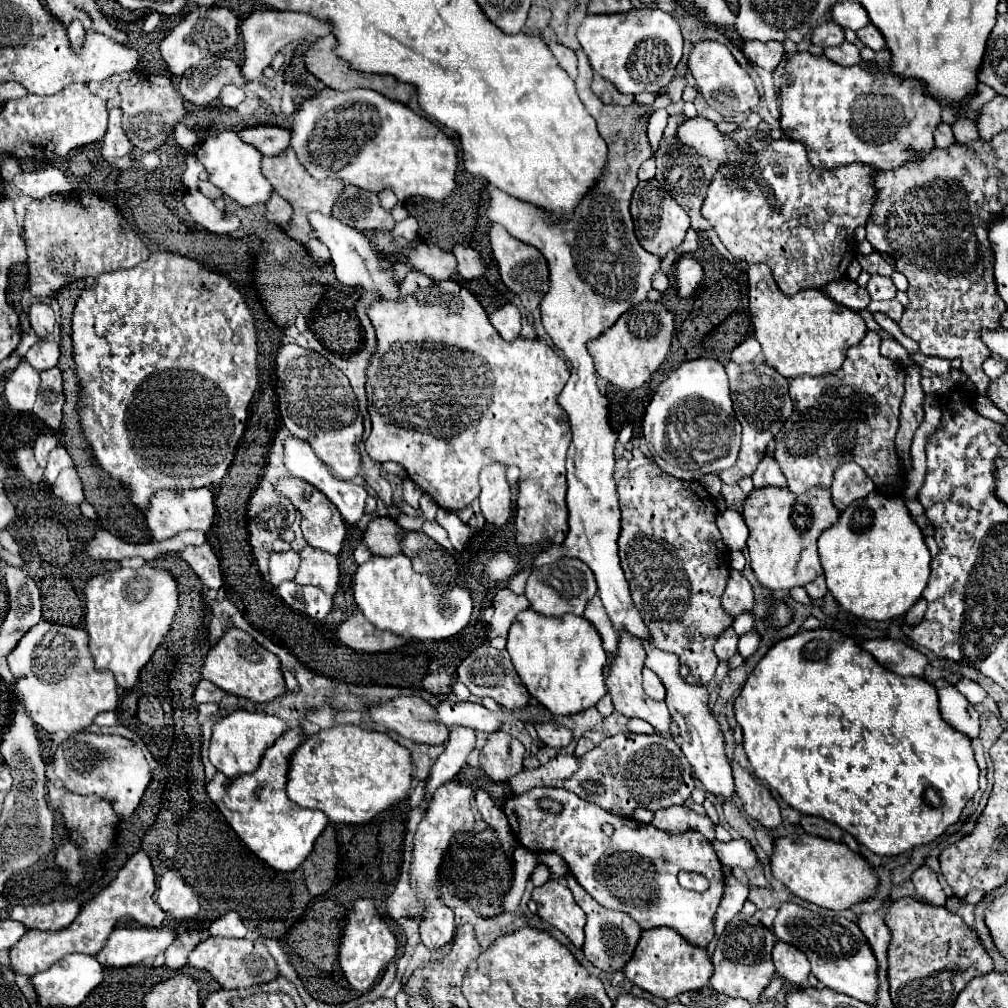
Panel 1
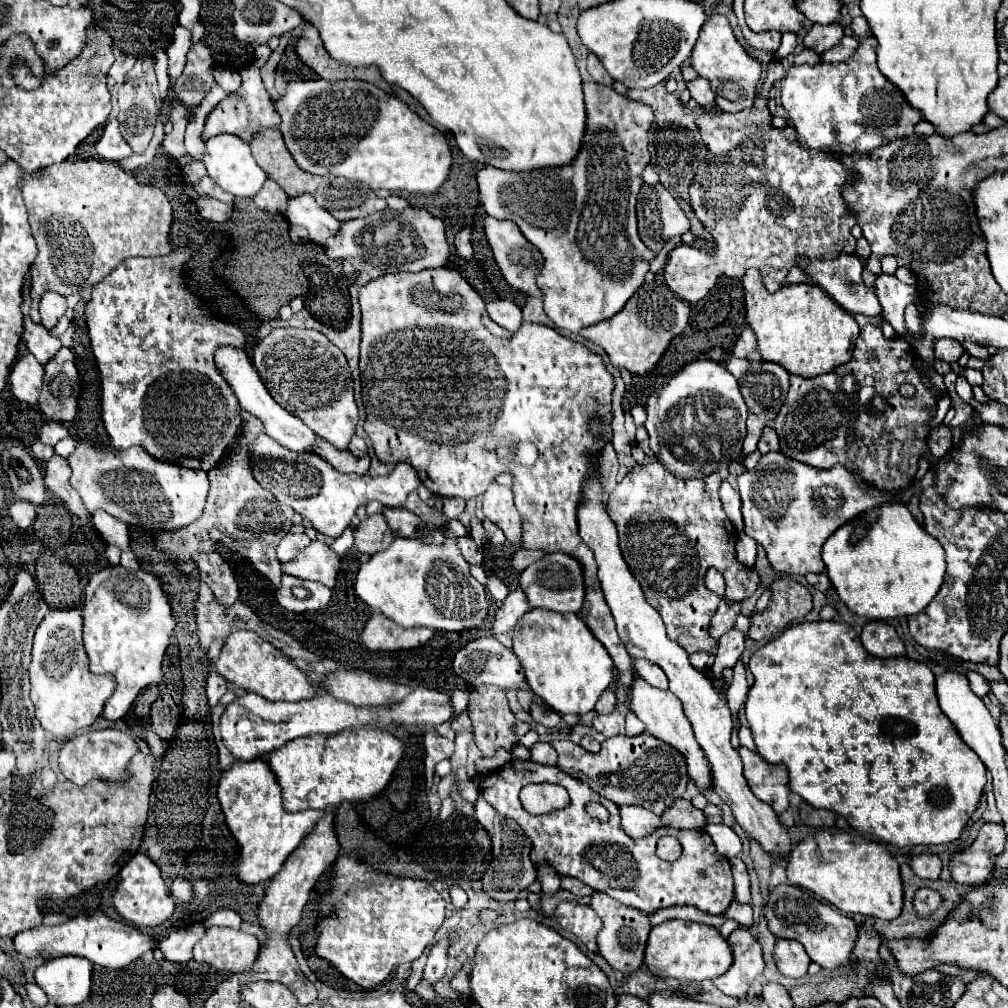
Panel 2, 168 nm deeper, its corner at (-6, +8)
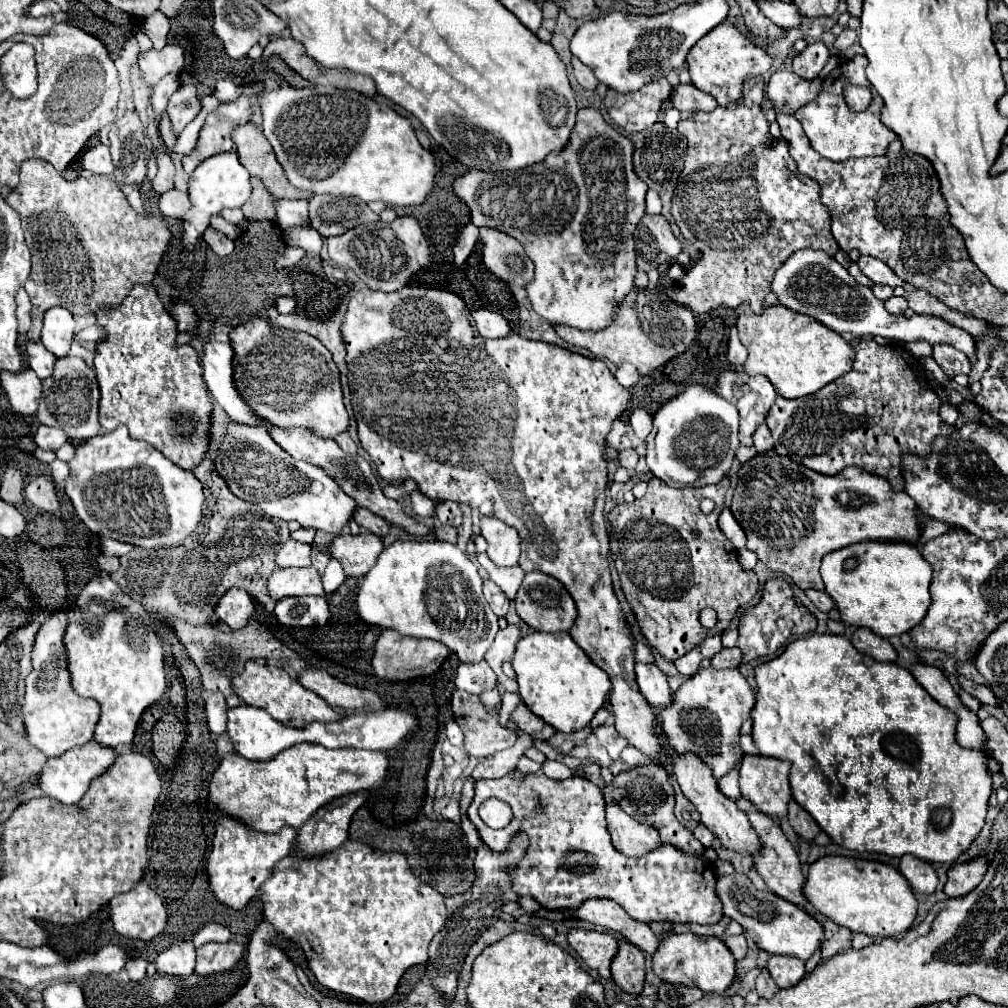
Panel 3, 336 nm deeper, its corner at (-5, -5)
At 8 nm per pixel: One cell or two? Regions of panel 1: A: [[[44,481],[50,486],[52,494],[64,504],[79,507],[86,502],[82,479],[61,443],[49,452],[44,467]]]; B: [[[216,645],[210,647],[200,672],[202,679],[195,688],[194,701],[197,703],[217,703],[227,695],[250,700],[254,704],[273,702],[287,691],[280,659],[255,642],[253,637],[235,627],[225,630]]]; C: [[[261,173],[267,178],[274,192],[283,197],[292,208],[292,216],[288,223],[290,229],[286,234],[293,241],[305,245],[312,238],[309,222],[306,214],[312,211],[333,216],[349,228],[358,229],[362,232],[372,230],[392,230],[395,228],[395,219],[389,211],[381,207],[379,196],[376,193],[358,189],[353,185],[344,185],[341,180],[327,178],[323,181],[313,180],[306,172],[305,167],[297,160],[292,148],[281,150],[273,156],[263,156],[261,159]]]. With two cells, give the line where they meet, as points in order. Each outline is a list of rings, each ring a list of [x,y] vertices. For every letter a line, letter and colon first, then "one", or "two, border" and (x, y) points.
A: two, border (73, 466), (66, 467), (50, 486)
B: two, border (202, 679), (205, 678), (216, 684), (226, 694)
C: two, border (345, 186), (332, 202), (330, 214)

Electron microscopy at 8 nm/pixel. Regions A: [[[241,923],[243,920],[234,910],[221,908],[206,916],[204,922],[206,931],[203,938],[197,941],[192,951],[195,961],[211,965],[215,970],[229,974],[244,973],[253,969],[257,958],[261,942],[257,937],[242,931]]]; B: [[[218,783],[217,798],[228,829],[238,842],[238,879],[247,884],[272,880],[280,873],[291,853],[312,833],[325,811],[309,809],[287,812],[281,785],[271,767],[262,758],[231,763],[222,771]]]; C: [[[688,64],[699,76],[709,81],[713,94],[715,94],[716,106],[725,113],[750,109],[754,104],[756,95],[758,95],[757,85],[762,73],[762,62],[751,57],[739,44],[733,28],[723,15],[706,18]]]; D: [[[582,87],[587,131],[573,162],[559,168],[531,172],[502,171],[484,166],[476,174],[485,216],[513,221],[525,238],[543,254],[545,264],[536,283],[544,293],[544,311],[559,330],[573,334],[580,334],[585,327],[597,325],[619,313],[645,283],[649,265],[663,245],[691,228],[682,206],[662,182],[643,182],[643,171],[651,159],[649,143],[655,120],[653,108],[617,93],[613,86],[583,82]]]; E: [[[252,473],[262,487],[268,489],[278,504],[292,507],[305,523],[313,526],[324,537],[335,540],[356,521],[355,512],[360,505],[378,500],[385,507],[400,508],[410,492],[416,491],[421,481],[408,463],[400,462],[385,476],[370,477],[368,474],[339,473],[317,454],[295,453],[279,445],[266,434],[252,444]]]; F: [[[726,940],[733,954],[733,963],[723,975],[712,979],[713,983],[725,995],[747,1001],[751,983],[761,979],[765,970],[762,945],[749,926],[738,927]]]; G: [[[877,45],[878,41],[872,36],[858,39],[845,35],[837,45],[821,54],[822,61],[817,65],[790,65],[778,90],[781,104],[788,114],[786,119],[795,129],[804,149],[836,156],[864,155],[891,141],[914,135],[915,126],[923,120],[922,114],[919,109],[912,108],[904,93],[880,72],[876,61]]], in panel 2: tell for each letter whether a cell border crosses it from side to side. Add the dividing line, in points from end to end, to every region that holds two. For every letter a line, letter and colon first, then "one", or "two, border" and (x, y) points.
A: two, border (206, 928), (214, 925), (239, 928)
B: one
C: one
D: two, border (644, 183), (638, 190), (635, 204), (637, 232), (642, 242), (655, 254)
E: one
F: one
G: two, border (858, 39), (858, 46), (854, 53), (845, 60), (838, 62), (822, 61)

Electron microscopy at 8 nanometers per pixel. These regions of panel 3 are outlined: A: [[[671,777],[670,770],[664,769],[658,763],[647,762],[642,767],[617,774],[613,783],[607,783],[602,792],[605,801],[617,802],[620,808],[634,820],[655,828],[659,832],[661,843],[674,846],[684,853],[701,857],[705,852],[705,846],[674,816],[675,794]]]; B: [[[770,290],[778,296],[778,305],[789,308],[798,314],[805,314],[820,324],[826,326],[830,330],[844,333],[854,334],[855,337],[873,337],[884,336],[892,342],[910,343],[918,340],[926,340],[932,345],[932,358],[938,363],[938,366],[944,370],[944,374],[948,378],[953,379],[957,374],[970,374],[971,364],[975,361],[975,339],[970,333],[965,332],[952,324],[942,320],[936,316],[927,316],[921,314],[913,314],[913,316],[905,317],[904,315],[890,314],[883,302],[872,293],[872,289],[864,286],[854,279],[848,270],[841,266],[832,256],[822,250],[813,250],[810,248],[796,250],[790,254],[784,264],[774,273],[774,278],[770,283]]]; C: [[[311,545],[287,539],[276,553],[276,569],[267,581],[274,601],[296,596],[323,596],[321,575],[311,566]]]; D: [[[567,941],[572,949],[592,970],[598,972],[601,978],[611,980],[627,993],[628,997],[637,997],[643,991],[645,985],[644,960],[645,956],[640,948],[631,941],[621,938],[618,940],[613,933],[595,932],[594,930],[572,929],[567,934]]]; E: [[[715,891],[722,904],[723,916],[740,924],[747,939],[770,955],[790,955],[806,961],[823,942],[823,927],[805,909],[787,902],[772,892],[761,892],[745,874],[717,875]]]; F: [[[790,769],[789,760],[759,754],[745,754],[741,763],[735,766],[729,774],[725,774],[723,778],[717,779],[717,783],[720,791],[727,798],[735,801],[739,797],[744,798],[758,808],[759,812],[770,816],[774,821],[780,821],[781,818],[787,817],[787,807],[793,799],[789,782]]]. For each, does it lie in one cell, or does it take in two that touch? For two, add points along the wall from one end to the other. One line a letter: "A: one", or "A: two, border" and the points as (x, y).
A: one
B: two, border (932, 346), (937, 343), (951, 345), (959, 349), (971, 362)
C: two, border (310, 565), (293, 566), (277, 567)
D: two, border (618, 940), (618, 949), (610, 964), (611, 978), (613, 980)
E: one
F: two, border (740, 764), (738, 768), (738, 786), (741, 796)

